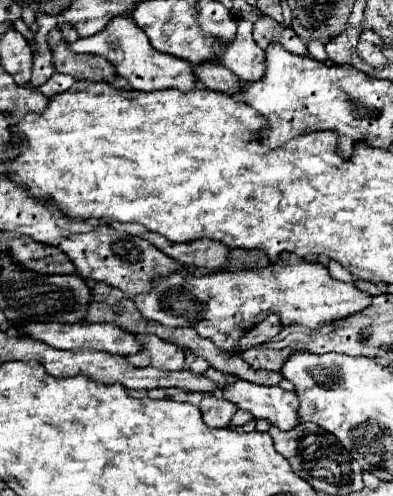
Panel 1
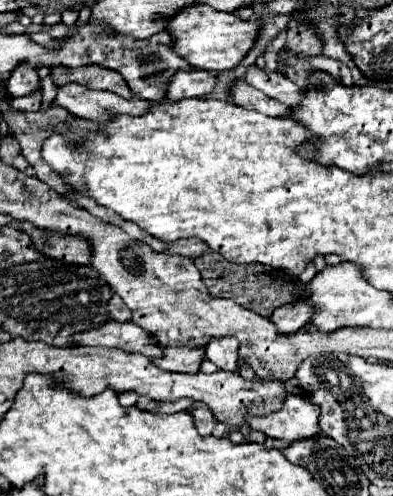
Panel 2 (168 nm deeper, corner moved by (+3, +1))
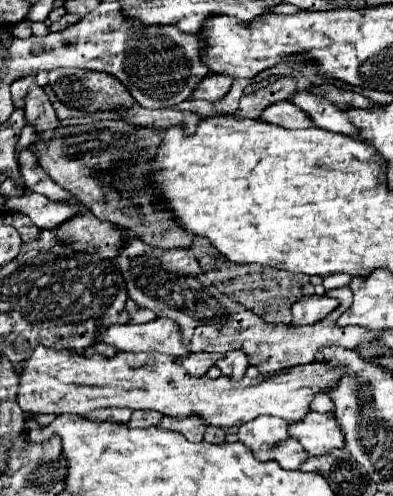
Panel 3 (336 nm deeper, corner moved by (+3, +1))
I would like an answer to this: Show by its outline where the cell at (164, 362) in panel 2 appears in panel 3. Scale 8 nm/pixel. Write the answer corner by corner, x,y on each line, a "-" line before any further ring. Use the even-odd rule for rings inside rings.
201,352
201,354
189,354
187,358
183,358
181,360
181,366
187,370
187,372
191,372
193,376
203,376
203,374
207,374
207,370
211,368
211,366
215,366
215,362
217,360
223,358
225,354
223,353
208,353

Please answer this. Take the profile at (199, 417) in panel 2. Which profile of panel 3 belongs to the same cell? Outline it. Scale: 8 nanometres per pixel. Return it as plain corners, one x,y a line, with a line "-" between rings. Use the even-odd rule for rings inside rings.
163,416
163,420
157,424
159,428
165,430
173,430
183,434
187,440
191,442
201,442
203,440
203,432
205,432
205,424
201,418
197,416
189,416
189,418
171,418
171,416

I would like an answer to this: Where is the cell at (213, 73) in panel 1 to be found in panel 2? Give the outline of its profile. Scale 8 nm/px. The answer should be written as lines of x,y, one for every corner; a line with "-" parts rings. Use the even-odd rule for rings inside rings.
237,78
231,88
229,88
229,102
235,102
247,110
255,110
267,116
289,116
289,108
269,96
265,96
263,92
259,92
257,88
249,86
243,78

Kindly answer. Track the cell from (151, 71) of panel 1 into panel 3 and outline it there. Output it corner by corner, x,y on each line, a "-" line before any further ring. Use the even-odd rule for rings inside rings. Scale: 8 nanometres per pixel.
209,74
205,80
199,82
199,88
193,92
193,98
201,98
201,100
217,102
217,100
225,98
225,94
229,92
231,84
233,84
233,78
231,78
231,76

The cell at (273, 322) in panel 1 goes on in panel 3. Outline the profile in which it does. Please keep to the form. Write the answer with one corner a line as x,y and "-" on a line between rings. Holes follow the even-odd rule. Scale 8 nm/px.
303,296
293,304
293,324
295,326
307,326
323,320
329,312
333,312
339,306
339,300
333,300
329,296

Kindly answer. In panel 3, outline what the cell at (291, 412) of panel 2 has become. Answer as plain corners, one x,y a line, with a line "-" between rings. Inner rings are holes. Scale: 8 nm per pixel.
309,412
305,420
289,426
289,434
295,436
311,456
321,456
333,448
343,448
343,432
331,412

